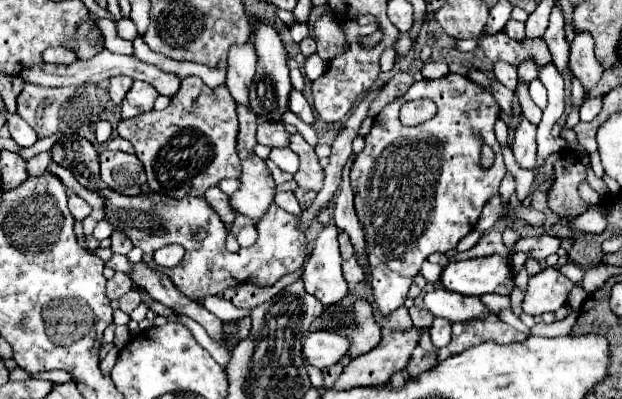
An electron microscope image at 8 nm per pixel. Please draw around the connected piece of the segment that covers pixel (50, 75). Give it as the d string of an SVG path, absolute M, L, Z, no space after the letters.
M102 50L100 54L92 56L90 60L78 60L70 66L62 66L62 64L36 64L28 70L24 70L20 76L26 80L26 82L32 82L32 84L38 84L38 86L82 86L82 84L98 84L106 78L112 78L112 76L130 76L134 80L144 80L144 82L150 82L152 86L156 86L156 90L166 96L166 98L172 98L176 96L176 90L180 88L180 78L176 78L174 74L168 74L168 72L160 72L156 66L152 64L144 64L140 62L138 58L134 56L122 56L122 54L112 54L110 50Z

